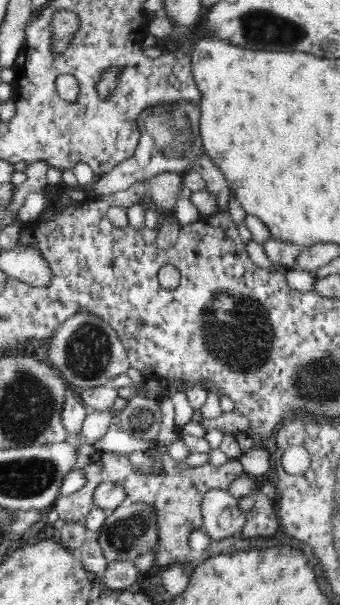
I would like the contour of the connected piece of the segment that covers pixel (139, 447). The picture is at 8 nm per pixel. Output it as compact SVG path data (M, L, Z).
M111 424L107 431L92 441L92 447L100 452L118 452L123 455L133 454L137 451L147 452L155 447L153 440L147 441L133 437L131 433Z

